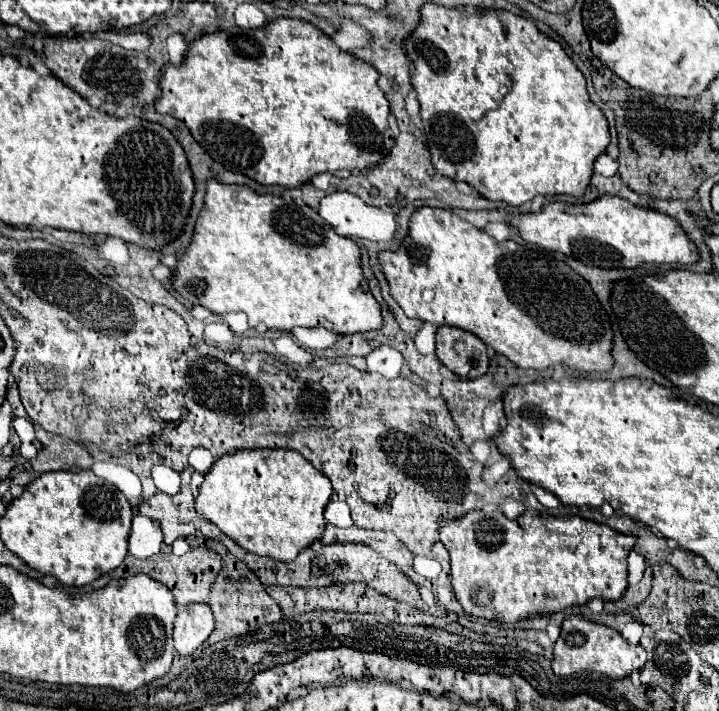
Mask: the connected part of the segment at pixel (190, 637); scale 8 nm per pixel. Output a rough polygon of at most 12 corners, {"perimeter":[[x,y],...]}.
{"perimeter":[[208,604],[178,610],[174,644],[192,654],[214,632]]}

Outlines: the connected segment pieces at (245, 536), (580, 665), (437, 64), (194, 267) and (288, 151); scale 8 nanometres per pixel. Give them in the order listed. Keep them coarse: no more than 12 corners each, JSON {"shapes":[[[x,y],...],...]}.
{"shapes":[[[288,450],[220,456],[196,512],[290,562],[322,536],[330,480]],[[572,616],[552,670],[610,678],[642,670],[646,652],[610,626]],[[502,10],[404,38],[434,168],[488,200],[580,196],[608,122]],[[206,182],[170,284],[256,328],[382,326],[316,210]],[[314,24],[216,30],[160,114],[264,186],[390,152],[378,72]]]}

